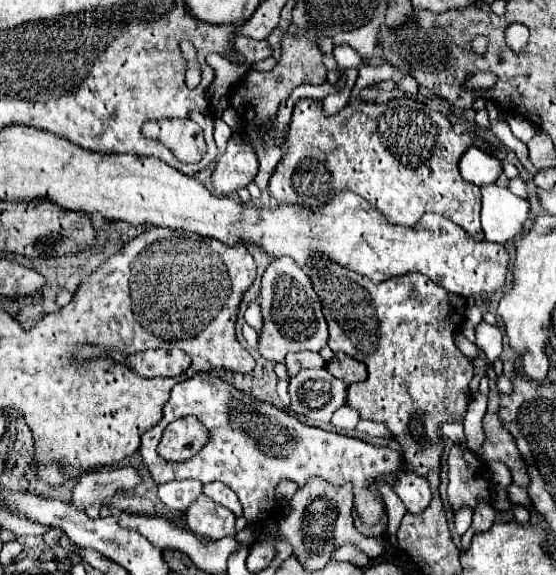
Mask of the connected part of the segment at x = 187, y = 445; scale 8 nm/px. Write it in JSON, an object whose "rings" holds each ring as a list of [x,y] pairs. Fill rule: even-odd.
{"rings":[[[183,417],[167,425],[159,441],[159,455],[167,461],[185,461],[193,457],[205,443],[207,429],[195,417]]]}

